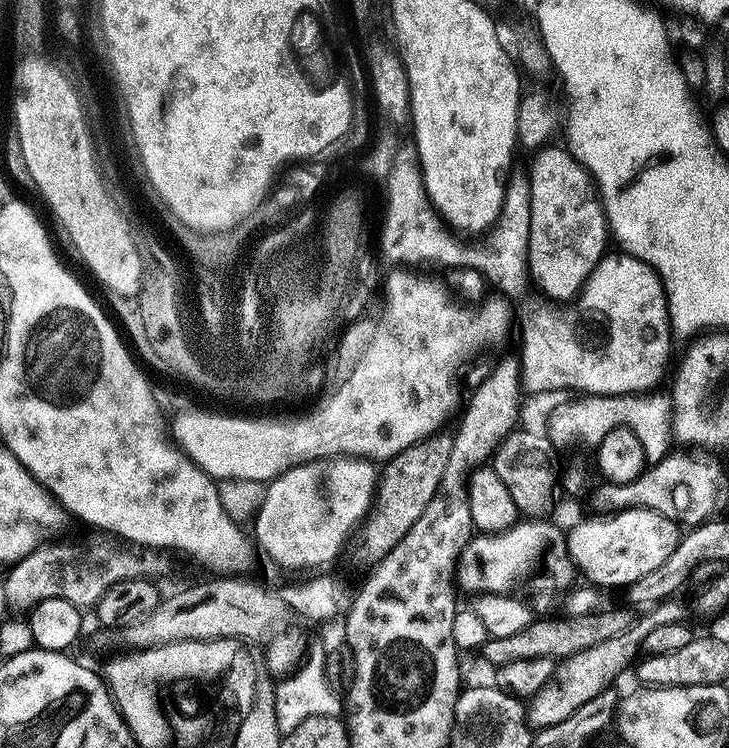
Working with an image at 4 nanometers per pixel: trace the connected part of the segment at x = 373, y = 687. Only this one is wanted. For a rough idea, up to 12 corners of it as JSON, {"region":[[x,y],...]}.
{"region":[[392,638],[370,680],[382,720],[412,716],[434,692],[436,662],[412,638]]}

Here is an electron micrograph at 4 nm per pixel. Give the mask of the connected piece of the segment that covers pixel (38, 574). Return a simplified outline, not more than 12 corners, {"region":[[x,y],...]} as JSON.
{"region":[[50,542],[7,569],[9,609],[91,609],[133,575],[116,548]]}

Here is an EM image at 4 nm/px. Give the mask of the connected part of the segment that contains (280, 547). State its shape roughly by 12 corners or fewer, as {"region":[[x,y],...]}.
{"region":[[363,458],[305,461],[269,483],[257,547],[328,564],[378,481]]}

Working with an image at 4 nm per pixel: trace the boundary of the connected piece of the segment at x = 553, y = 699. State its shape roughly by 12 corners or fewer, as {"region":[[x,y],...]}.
{"region":[[629,630],[559,661],[527,701],[552,728],[609,691],[641,651]]}

